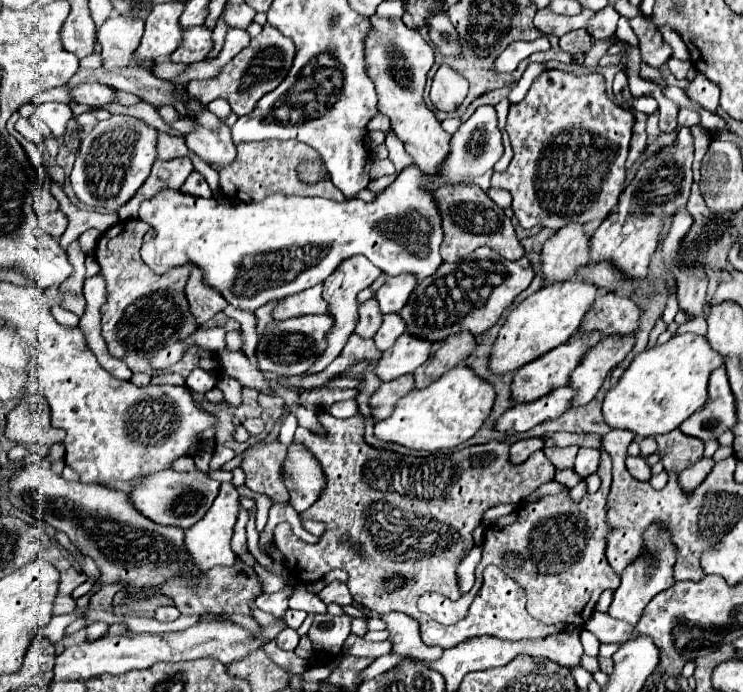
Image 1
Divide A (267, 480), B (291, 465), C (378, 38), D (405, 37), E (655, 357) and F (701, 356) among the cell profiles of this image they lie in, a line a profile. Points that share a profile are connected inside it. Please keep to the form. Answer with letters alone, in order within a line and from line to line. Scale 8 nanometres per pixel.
A
B
C D
E F

